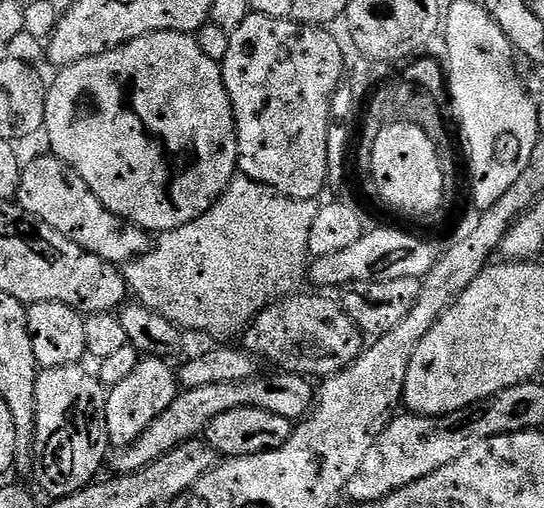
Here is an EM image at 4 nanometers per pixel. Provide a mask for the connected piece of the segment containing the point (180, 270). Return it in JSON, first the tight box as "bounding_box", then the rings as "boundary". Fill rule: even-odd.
{"bounding_box":[122,178,317,342],"boundary":[[[236,178],[227,187],[227,191],[212,205],[212,210],[200,220],[192,224],[185,224],[183,228],[167,233],[160,245],[153,247],[151,251],[133,260],[122,268],[122,275],[126,281],[127,287],[136,294],[135,299],[139,303],[145,304],[150,310],[162,314],[162,318],[170,318],[178,327],[187,330],[189,333],[205,332],[208,336],[213,336],[216,342],[232,342],[235,336],[243,337],[249,331],[250,325],[256,317],[269,308],[271,304],[277,303],[299,291],[298,273],[302,268],[298,265],[298,258],[308,258],[308,243],[310,242],[311,228],[317,216],[317,209],[312,209],[311,203],[302,200],[291,200],[288,196],[283,196],[281,192],[276,192],[273,188],[267,188],[264,184],[257,184],[255,180],[247,178]]]}

